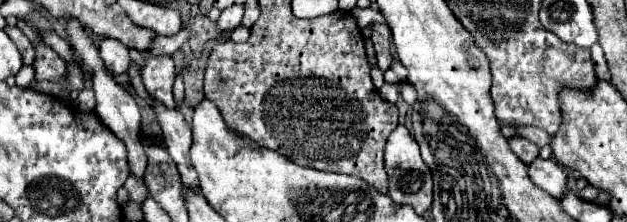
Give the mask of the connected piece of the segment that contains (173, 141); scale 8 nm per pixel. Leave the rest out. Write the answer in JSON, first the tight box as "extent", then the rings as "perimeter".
{"extent":[153,103,199,189],"perimeter":[[[155,103],[153,111],[155,111],[155,115],[157,115],[159,123],[161,123],[161,129],[163,129],[165,149],[173,157],[173,161],[175,161],[175,165],[179,169],[181,181],[189,189],[199,189],[197,171],[193,169],[193,165],[189,161],[189,147],[193,143],[193,133],[189,129],[189,125],[185,123],[181,109],[177,109],[177,107],[167,109],[167,107],[161,107],[159,103]]]}

